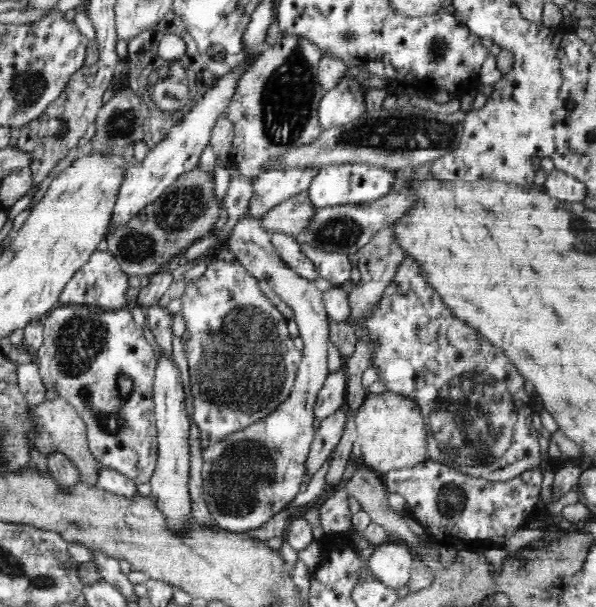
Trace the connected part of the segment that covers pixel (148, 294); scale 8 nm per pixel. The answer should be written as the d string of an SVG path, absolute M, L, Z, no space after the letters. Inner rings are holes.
M165 267L158 273L151 275L150 283L144 289L140 289L138 297L133 302L129 302L126 307L120 307L120 309L103 310L94 306L79 306L59 305L57 308L52 309L43 319L43 344L38 348L36 355L38 355L37 362L40 368L40 375L42 376L43 383L48 389L52 389L63 398L68 404L70 404L80 416L80 419L84 422L87 431L87 440L90 451L94 454L94 457L101 461L103 467L118 471L122 475L129 477L136 482L136 485L142 485L142 483L148 483L154 468L157 464L157 427L155 424L155 402L153 399L153 384L155 381L154 375L156 375L156 367L158 367L158 357L154 353L152 345L146 341L144 336L144 329L142 326L138 326L138 323L134 322L134 311L146 311L151 305L155 305L162 298L164 293L169 289L173 283L173 278L170 271Z

